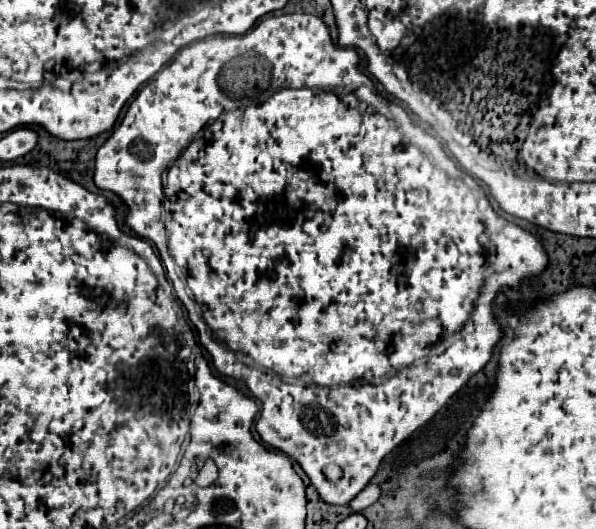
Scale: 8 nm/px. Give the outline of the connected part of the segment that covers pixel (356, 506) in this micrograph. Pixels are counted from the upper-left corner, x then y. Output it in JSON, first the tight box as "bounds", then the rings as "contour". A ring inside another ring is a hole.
{"bounds":[349,485,379,513],"contour":[[[367,485],[351,503],[349,503],[349,509],[353,513],[359,513],[363,511],[365,507],[369,507],[371,503],[375,503],[379,499],[379,487],[377,485]]]}

